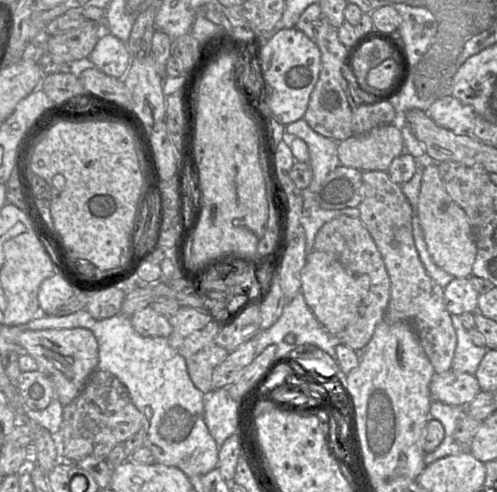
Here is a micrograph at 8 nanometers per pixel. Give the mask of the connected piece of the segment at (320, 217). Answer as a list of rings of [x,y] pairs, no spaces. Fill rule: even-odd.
[[[307,189],[302,192],[304,192],[304,202],[300,216],[300,225],[306,236],[307,254],[313,251],[315,236],[324,224],[342,215],[360,218],[358,207],[348,207],[341,210],[324,210],[316,203],[313,193],[307,193]]]

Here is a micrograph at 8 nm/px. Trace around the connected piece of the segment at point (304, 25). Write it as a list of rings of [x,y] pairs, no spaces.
[[[318,3],[311,4],[302,13],[296,23],[296,28],[308,36],[319,48],[321,53],[321,69],[318,81],[310,96],[308,108],[303,119],[317,133],[336,141],[342,141],[353,136],[363,135],[374,128],[398,121],[398,114],[389,99],[379,99],[369,102],[350,97],[346,80],[345,65],[349,46],[346,47],[339,39],[337,29],[333,27],[323,14]]]

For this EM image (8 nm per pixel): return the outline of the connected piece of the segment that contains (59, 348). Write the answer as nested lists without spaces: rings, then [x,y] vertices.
[[[87,328],[26,330],[20,334],[19,344],[22,351],[36,361],[38,370],[51,379],[55,396],[63,406],[73,404],[88,377],[98,366],[98,342]]]

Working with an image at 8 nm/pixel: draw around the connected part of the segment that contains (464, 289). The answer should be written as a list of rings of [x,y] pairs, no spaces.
[[[454,278],[444,288],[445,305],[451,315],[474,313],[477,310],[478,296],[469,278]]]

